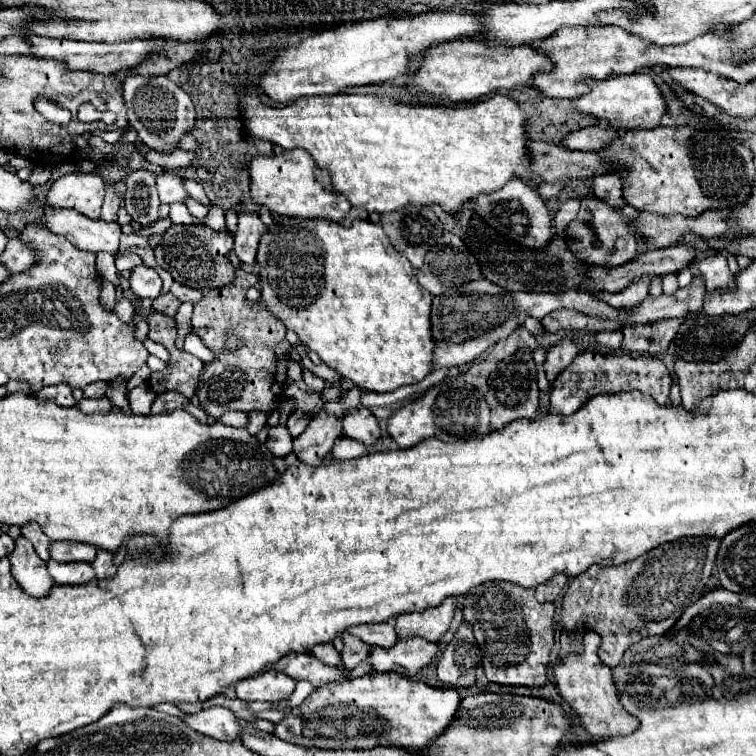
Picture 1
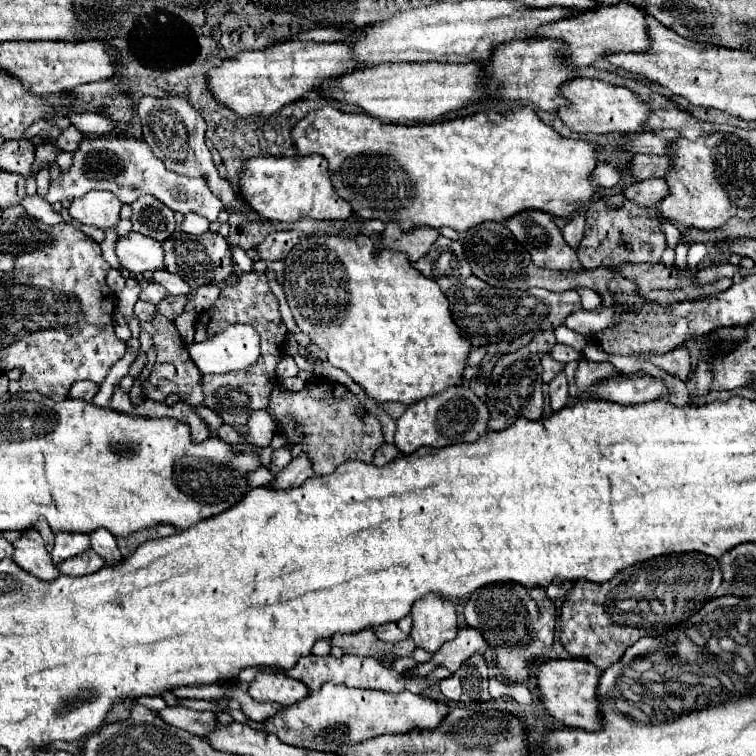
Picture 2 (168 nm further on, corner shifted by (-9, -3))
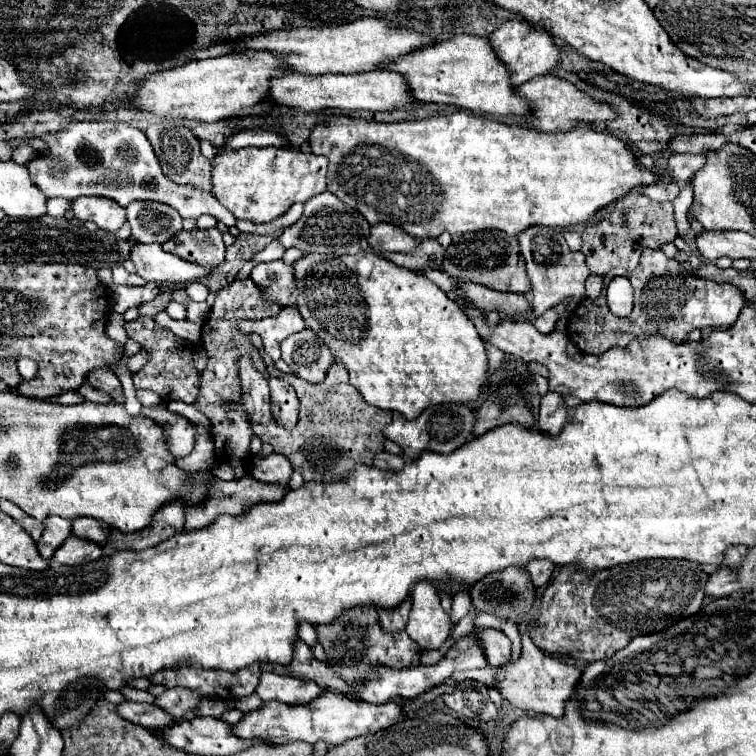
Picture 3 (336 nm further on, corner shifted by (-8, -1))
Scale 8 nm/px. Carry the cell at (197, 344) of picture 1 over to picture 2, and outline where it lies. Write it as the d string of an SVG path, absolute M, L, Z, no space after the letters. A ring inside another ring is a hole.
M234 324L210 340L188 344L188 352L202 374L246 370L260 356L260 336L248 324Z

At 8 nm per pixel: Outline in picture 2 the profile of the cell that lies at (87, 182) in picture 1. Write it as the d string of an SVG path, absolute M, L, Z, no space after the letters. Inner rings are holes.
M94 190L82 198L72 200L68 212L74 220L82 224L106 230L118 224L120 208L122 208L122 202L116 196L112 196L112 192Z

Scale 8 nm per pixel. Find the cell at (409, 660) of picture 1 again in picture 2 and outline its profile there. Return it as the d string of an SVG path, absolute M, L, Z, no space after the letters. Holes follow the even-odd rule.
M460 628L458 630L458 636L450 642L446 642L430 662L426 664L418 664L412 674L420 674L420 676L426 676L430 674L436 666L444 666L452 672L456 672L470 656L474 654L484 654L488 650L488 644L486 640L482 640L482 634L476 630L476 628Z

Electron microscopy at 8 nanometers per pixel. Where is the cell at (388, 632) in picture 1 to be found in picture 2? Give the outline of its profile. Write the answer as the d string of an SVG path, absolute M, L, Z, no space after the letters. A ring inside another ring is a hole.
M406 616L398 622L382 624L382 626L374 628L374 632L384 642L400 642L400 640L406 640L410 636L410 628L412 628L412 620L410 620L410 616Z

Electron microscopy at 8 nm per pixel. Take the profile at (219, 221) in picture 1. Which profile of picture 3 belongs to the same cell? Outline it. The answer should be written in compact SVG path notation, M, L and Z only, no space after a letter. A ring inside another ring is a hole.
M281 260L267 262L267 266L257 266L251 272L251 280L265 288L265 300L269 302L293 306L297 300L297 290L293 286L293 266L287 266Z

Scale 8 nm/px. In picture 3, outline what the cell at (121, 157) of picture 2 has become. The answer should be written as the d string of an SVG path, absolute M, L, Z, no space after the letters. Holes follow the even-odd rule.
M75 122L63 132L51 134L47 138L47 146L47 156L39 156L27 164L33 184L47 198L61 196L75 200L79 196L107 196L119 206L127 206L133 200L155 200L173 206L181 214L181 218L199 218L201 214L211 214L225 226L235 224L235 216L223 204L219 204L213 192L199 190L193 184L181 186L171 178L165 178L147 136L135 126L109 126L109 122Z

